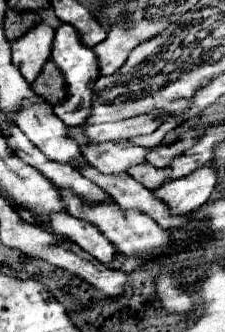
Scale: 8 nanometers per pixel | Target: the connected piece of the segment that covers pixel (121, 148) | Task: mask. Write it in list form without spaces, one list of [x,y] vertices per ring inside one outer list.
[[[83,125],[71,127],[69,133],[75,137],[87,161],[103,175],[123,175],[129,167],[145,163],[147,149],[131,145],[129,141],[119,143],[88,143],[83,138]]]

